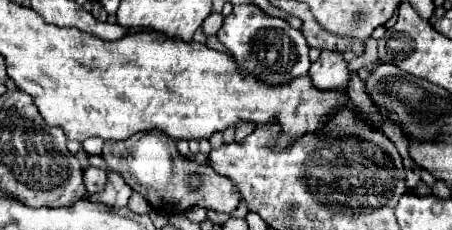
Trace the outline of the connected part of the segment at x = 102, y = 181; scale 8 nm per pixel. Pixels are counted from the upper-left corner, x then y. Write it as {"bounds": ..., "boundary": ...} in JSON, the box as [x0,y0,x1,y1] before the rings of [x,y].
{"bounds":[84,168,108,194],"boundary":[[[86,168],[84,170],[84,184],[86,184],[86,190],[88,194],[98,194],[106,188],[106,182],[108,182],[108,174],[106,170],[102,168]]]}

